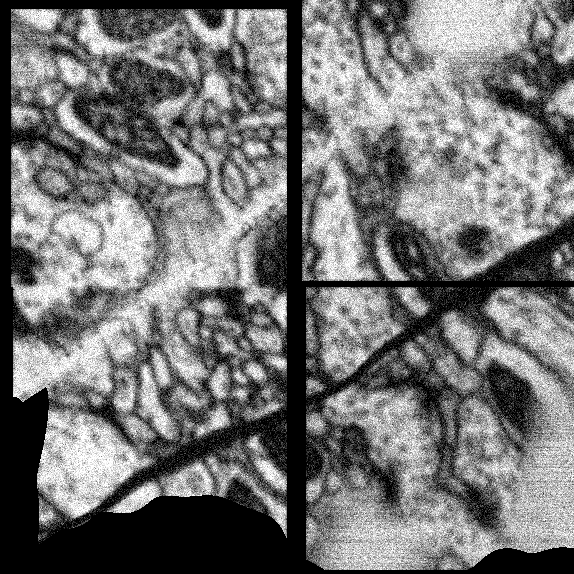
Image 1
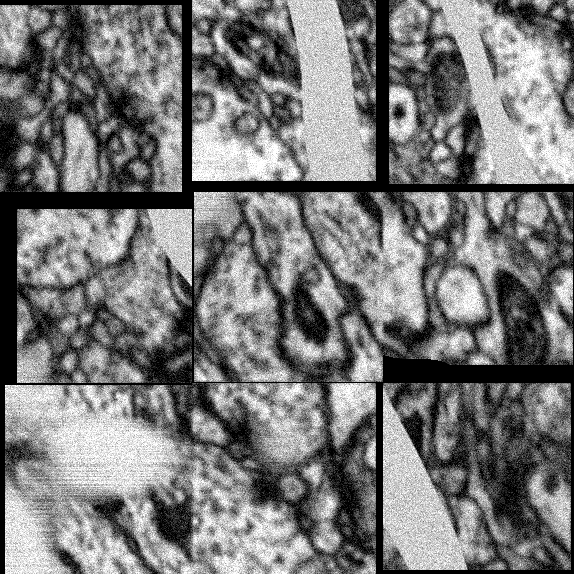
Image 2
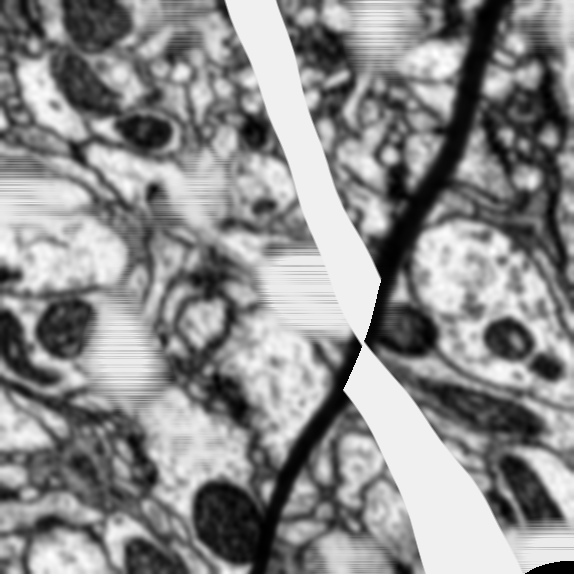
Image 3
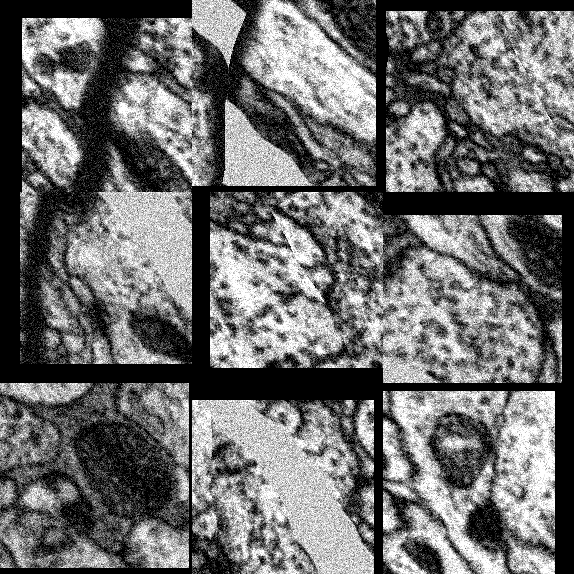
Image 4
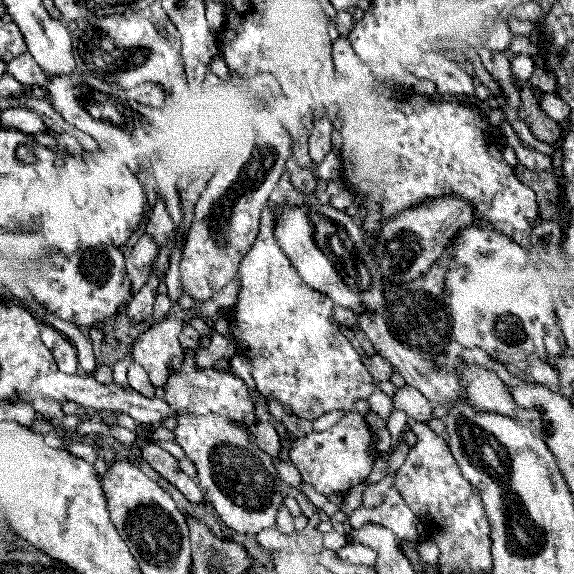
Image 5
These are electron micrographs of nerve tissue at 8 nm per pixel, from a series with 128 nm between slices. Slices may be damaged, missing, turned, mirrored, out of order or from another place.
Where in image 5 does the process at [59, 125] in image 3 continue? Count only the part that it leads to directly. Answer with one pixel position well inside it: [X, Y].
[50, 47]

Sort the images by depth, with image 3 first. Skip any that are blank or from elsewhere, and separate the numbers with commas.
3, 5, 1, 2, 4

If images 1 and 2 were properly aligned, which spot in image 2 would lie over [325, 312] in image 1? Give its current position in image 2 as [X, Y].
[452, 490]

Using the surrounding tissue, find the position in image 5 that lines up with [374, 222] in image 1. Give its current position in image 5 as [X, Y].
[311, 229]

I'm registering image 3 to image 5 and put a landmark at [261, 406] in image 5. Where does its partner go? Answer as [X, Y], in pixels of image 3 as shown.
[253, 458]

